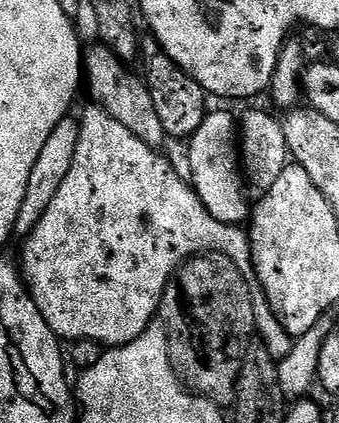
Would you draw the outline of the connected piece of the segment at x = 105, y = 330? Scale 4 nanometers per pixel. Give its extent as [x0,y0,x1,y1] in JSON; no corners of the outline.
[21,105,248,349]

